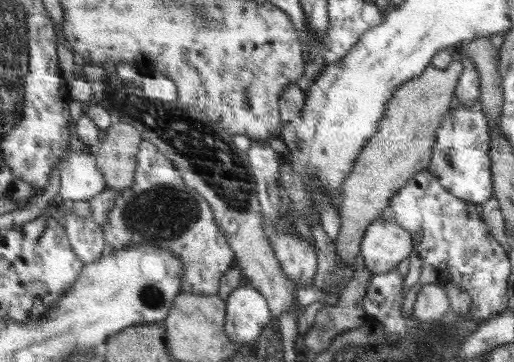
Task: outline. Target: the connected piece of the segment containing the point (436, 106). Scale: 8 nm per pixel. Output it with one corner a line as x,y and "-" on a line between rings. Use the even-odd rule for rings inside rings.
457,57
445,69
430,65
424,74
401,85
389,99
379,129
357,156
341,186
340,234
334,245
342,266
351,266
355,262
361,253
364,234
389,207
393,195
403,189
408,179
430,165
436,131
440,129
444,116
449,113
451,97
455,87
459,86
463,71
464,64

